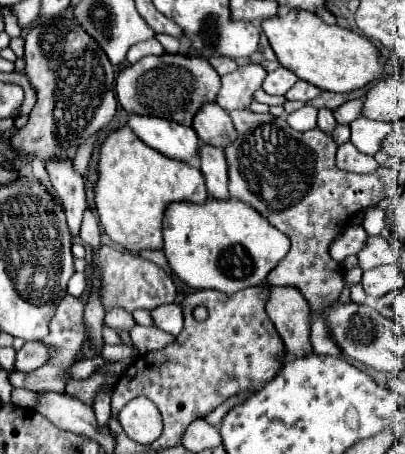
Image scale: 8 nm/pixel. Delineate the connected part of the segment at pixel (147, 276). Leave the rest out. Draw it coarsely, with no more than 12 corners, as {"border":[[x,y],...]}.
{"border":[[98,251],[104,307],[174,303],[172,277],[156,263]]}

